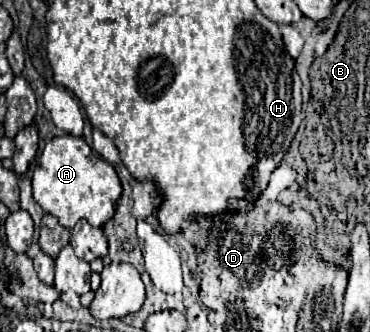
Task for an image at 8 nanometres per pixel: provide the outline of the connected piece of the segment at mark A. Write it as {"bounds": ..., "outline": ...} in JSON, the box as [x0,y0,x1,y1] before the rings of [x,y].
{"bounds":[32,134,122,228],"outline":[[[64,134],[46,142],[32,174],[32,190],[34,200],[46,214],[56,216],[62,226],[72,228],[82,218],[92,226],[104,226],[106,220],[110,220],[114,214],[122,186],[116,170],[94,150],[90,150],[84,138]]]}

